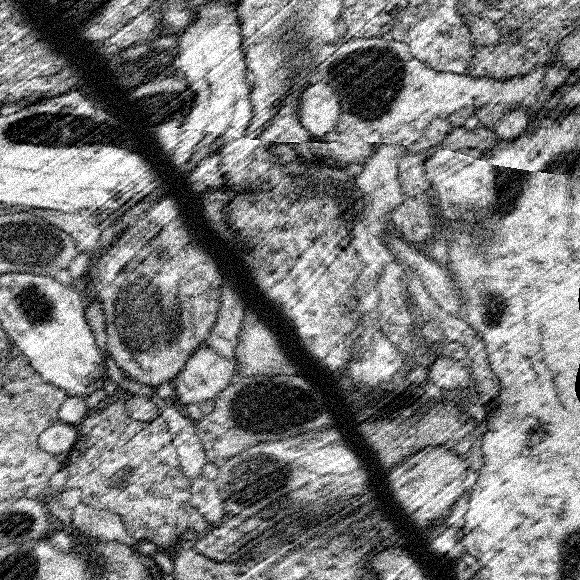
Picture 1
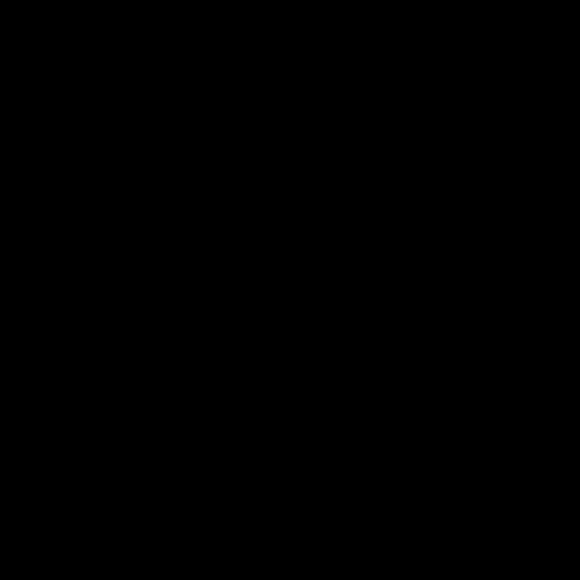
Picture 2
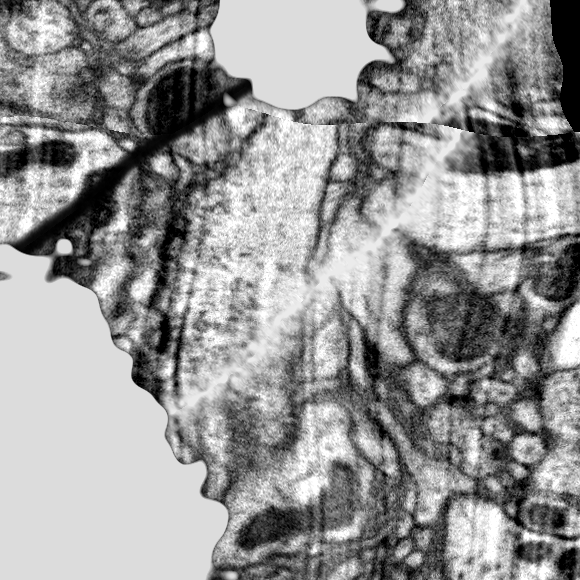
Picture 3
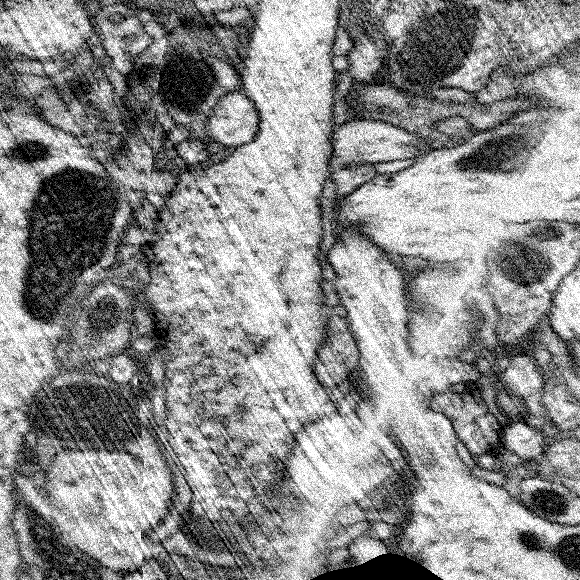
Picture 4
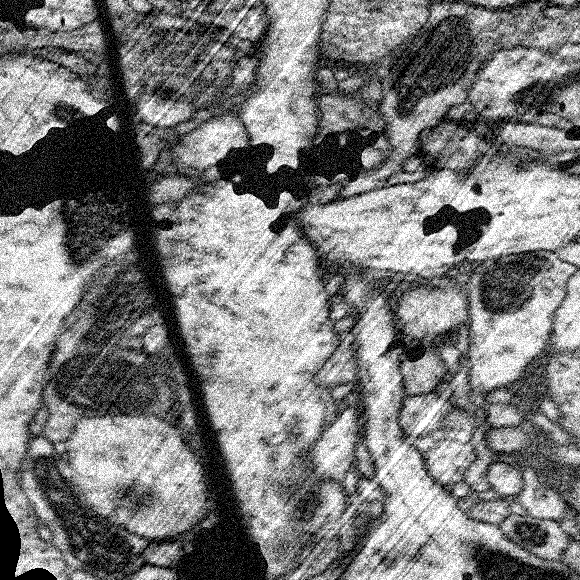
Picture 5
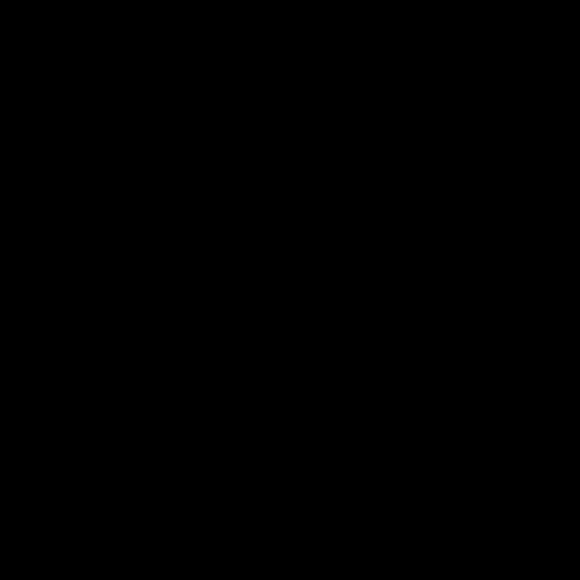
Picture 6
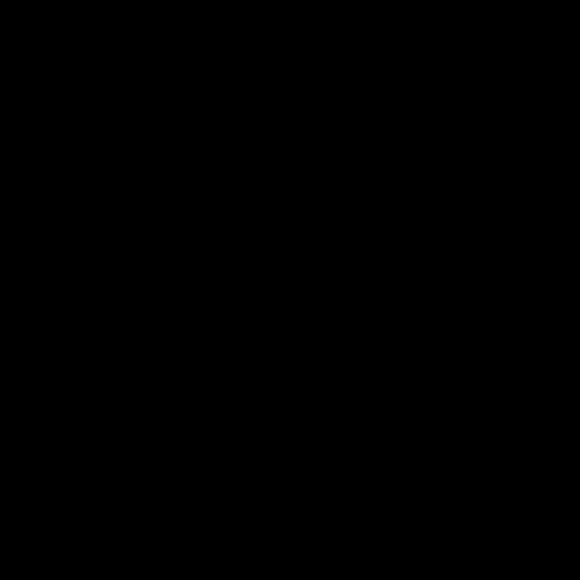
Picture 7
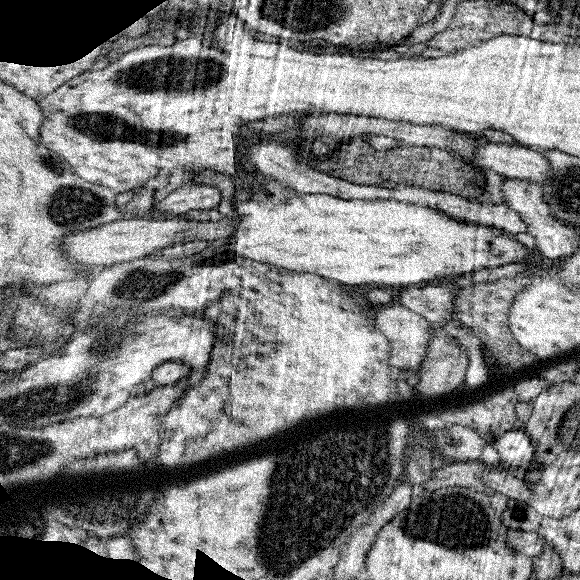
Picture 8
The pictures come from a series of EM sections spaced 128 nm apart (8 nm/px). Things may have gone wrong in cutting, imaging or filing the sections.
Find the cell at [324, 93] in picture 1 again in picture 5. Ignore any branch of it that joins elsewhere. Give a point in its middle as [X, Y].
[220, 141]

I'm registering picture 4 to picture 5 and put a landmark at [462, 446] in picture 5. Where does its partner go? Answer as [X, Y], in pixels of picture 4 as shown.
[483, 414]

